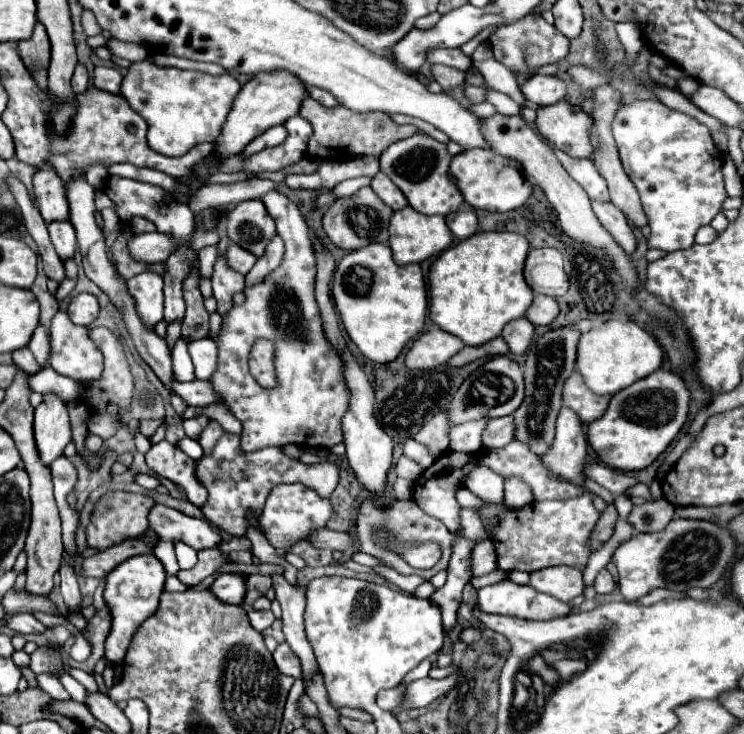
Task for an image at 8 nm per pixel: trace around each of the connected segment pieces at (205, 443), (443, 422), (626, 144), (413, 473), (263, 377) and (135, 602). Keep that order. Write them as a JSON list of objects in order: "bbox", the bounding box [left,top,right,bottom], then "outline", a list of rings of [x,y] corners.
[{"bbox":[199,420,223,452],"outline":[[[211,420],[209,426],[201,432],[201,440],[199,440],[199,444],[203,446],[205,452],[209,452],[209,450],[215,446],[215,440],[221,438],[221,432],[223,432],[221,426],[219,426],[215,420]]]},{"bbox":[415,412,451,456],"outline":[[[439,412],[437,416],[433,416],[433,420],[429,420],[417,432],[415,440],[421,442],[421,444],[425,444],[425,446],[429,446],[435,456],[441,456],[449,448],[449,436],[447,436],[449,426],[451,426],[451,422],[447,420],[447,414]]]},{"bbox":[613,100,727,252],"outline":[[[637,100],[633,104],[623,104],[619,108],[613,120],[613,136],[619,146],[621,162],[641,196],[643,212],[649,220],[651,236],[647,240],[647,246],[663,252],[675,252],[693,246],[695,232],[701,226],[709,224],[715,218],[715,214],[721,212],[723,200],[727,198],[721,172],[723,166],[721,152],[717,150],[709,128],[695,120],[693,116],[673,112],[659,100]]]},{"bbox":[396,456,423,480],"outline":[[[401,456],[396,464],[397,476],[407,478],[407,480],[417,480],[421,476],[421,472],[423,472],[423,468],[415,460],[411,460],[407,456]]]},{"bbox":[249,340,277,388],"outline":[[[257,340],[253,344],[251,354],[249,354],[251,374],[263,388],[275,388],[277,386],[273,354],[275,354],[275,346],[269,340]]]},{"bbox":[105,554,167,664],"outline":[[[139,554],[121,562],[109,576],[105,586],[105,600],[111,608],[113,630],[105,642],[105,658],[111,664],[121,664],[127,652],[127,646],[135,634],[135,630],[157,610],[159,596],[163,592],[167,572],[155,554]]]}]

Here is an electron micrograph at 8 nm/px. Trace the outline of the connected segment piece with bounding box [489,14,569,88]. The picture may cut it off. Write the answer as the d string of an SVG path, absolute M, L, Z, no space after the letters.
M529 14L529 18L521 18L521 22L513 22L509 26L501 26L489 36L489 46L497 62L507 66L515 78L519 88L527 82L541 66L563 60L569 54L569 38L565 38L553 24L547 24L541 14Z

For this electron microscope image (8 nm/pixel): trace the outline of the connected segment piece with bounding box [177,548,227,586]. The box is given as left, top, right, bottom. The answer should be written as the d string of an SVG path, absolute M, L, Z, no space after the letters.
M209 548L209 550L201 550L197 564L191 570L179 572L177 578L187 584L187 586L195 586L201 580L205 580L207 576L211 576L213 572L217 572L219 566L223 566L227 560L221 556L221 552L217 548Z

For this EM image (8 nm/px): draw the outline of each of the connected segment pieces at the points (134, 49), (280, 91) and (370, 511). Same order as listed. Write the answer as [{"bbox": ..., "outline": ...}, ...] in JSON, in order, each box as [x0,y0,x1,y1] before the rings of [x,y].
[{"bbox":[107,38,149,62],"outline":[[[115,38],[107,40],[107,48],[111,50],[113,56],[127,58],[129,62],[139,62],[139,60],[145,60],[149,56],[145,46],[135,44],[135,42],[121,42],[121,40],[115,40]]]},{"bbox":[217,70,307,156],"outline":[[[273,70],[273,74],[257,74],[253,76],[237,94],[233,108],[227,116],[227,122],[223,126],[221,136],[217,138],[217,152],[225,156],[239,154],[247,142],[257,138],[261,132],[265,132],[271,126],[285,124],[291,116],[295,116],[301,108],[301,102],[307,98],[307,86],[303,82],[297,82],[293,74],[285,70]]]},{"bbox":[355,500,453,578],"outline":[[[365,500],[365,502],[361,502],[361,506],[357,510],[357,518],[355,518],[357,550],[365,552],[365,554],[369,554],[373,558],[377,558],[381,564],[385,564],[389,568],[395,568],[399,574],[411,574],[411,566],[405,560],[400,556],[395,556],[394,552],[389,552],[389,549],[375,546],[371,542],[371,528],[383,530],[387,534],[399,534],[405,540],[435,540],[435,542],[439,542],[441,548],[443,548],[441,560],[439,560],[439,564],[433,570],[421,570],[425,578],[429,578],[433,572],[439,572],[439,570],[447,568],[447,564],[449,564],[449,554],[451,554],[451,548],[453,548],[453,534],[449,534],[449,530],[447,530],[442,522],[431,516],[427,516],[413,500],[393,500],[391,504],[379,504],[377,500]]]}]

